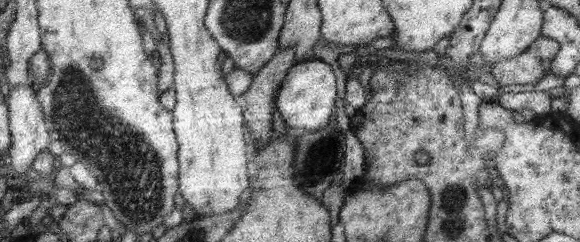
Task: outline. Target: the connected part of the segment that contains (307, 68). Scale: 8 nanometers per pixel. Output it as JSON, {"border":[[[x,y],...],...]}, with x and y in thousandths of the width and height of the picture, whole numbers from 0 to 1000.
{"border":[[[550,240],[509,256],[495,293],[486,364],[481,364],[478,438],[478,459],[497,537],[543,545],[562,525],[578,446],[578,314],[571,298],[571,273]]]}

